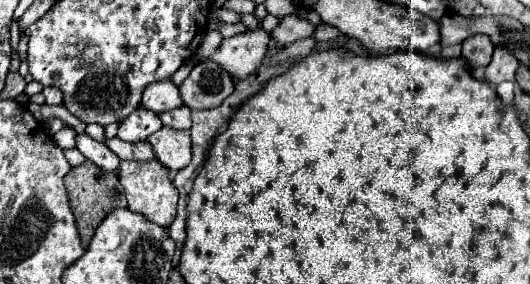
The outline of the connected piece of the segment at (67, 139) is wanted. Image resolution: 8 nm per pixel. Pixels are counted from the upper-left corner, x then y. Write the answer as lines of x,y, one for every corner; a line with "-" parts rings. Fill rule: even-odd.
64,126
60,132
56,132
56,134
52,136
52,142
54,142
56,146
60,146
60,148
72,148
72,146
76,146
76,144
74,144
74,138
76,138
74,128
72,128
72,126

